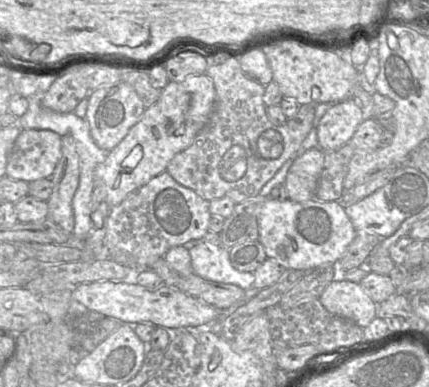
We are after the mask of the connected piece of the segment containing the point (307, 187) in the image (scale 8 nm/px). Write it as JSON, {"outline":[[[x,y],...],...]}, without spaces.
{"outline":[[[320,148],[309,149],[295,157],[284,182],[289,199],[299,203],[314,199],[323,167],[324,151]]]}

